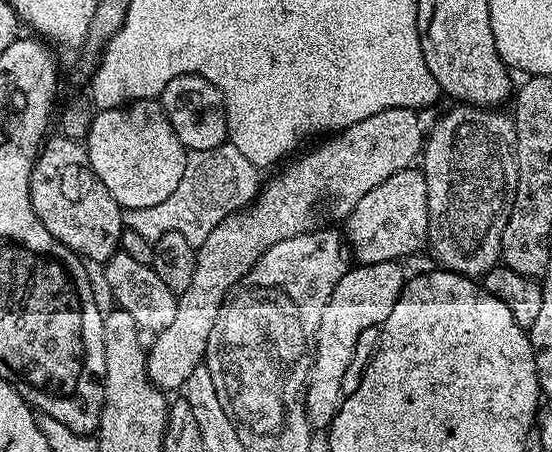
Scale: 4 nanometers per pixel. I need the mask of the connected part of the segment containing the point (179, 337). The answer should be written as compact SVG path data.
M405 106L404 108L388 108L384 112L376 112L376 116L368 116L368 120L360 120L356 124L349 126L346 130L327 137L325 140L322 140L327 140L327 142L322 142L315 150L310 150L307 154L300 155L291 166L283 165L281 167L283 170L280 171L267 186L265 183L265 185L259 189L256 197L248 206L228 215L223 222L216 224L216 228L212 228L212 232L208 232L206 239L202 241L202 245L197 247L196 272L192 272L192 284L188 284L186 291L180 295L182 303L179 305L178 311L176 312L176 320L172 320L172 324L168 324L168 328L157 331L157 333L153 335L154 343L149 343L146 352L146 367L148 368L148 376L152 380L152 384L156 384L158 389L163 392L171 392L170 390L181 391L183 387L185 387L188 376L192 376L192 372L196 372L196 368L203 365L206 349L208 348L208 335L212 333L212 327L216 324L216 316L220 316L220 308L224 304L224 300L228 296L230 289L254 267L256 260L260 260L260 256L264 256L264 252L268 252L268 248L272 248L272 244L280 244L280 240L288 240L297 234L307 233L312 226L310 217L313 216L314 209L316 209L321 202L334 202L339 198L339 200L342 201L343 211L349 212L356 204L360 204L360 199L363 196L368 196L368 192L372 192L372 188L376 188L376 184L384 184L384 180L388 180L396 172L411 169L411 167L419 161L420 155L424 149L424 126L422 130L422 122L414 114L417 113L409 106Z

